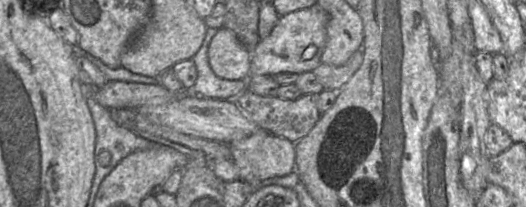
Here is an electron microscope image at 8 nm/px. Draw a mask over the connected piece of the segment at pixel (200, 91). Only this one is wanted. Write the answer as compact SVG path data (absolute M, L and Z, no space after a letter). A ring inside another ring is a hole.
M207 28L204 41L199 51L193 56L196 65L197 79L188 91L190 95L219 100L234 100L247 86L247 80L226 80L217 77L210 68L208 47L218 29Z

